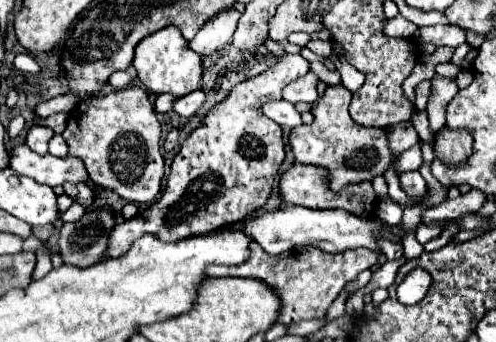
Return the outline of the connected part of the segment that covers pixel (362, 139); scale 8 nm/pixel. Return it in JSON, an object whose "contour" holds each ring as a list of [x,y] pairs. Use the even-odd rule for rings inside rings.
{"contour":[[[329,86],[323,100],[313,110],[313,124],[293,128],[289,136],[289,144],[297,162],[329,168],[333,190],[341,190],[351,182],[373,180],[373,176],[383,174],[387,170],[387,162],[391,162],[391,154],[387,154],[387,140],[383,138],[383,128],[367,128],[353,122],[347,112],[351,99],[352,92],[345,86]]]}

